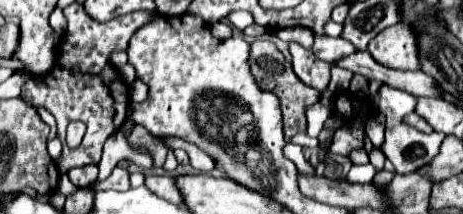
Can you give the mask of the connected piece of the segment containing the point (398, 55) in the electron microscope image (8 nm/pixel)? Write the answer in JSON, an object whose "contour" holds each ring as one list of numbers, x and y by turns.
{"contour":[[398,22,394,26,384,28,370,44,368,52,372,58,388,68,396,70,418,70,420,56,418,56,418,36,416,28,408,22]]}

